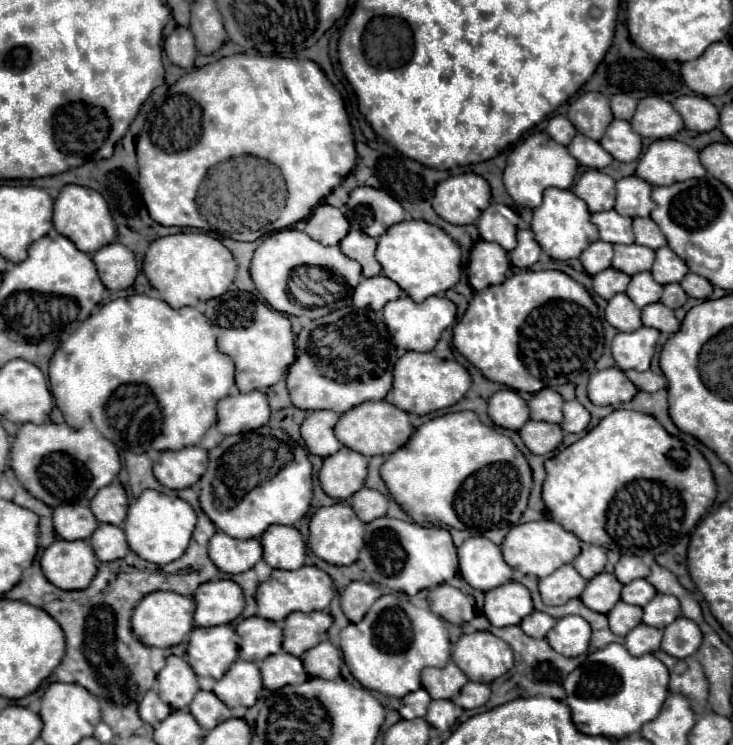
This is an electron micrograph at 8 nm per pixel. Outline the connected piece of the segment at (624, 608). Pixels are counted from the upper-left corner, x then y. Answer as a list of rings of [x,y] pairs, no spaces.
[[[618,601],[614,609],[608,613],[608,621],[610,621],[610,631],[614,631],[614,635],[624,637],[642,621],[642,609],[636,605]]]

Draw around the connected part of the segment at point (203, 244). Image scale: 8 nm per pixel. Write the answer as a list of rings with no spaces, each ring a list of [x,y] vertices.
[[[178,233],[150,243],[142,271],[150,285],[160,291],[160,297],[178,309],[186,305],[196,307],[202,301],[224,295],[234,283],[236,261],[234,255],[208,233]]]

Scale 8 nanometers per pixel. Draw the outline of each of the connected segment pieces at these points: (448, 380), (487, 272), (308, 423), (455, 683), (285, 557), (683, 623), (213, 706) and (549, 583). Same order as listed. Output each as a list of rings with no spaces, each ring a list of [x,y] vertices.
[[[406,351],[394,365],[392,403],[406,413],[428,415],[432,411],[452,407],[454,403],[458,403],[464,397],[464,393],[468,389],[470,389],[468,371],[456,361],[438,359],[434,353]]]
[[[478,241],[470,253],[468,281],[476,291],[482,291],[494,283],[502,283],[510,271],[508,253],[498,243]]]
[[[312,411],[304,419],[300,427],[300,435],[312,455],[328,457],[342,447],[342,443],[334,435],[334,425],[338,417],[340,415],[334,411]]]
[[[448,663],[442,669],[428,667],[422,671],[422,687],[432,699],[454,699],[466,683],[466,675],[454,663]]]
[[[270,525],[262,533],[264,561],[274,569],[300,569],[306,557],[302,535],[294,527]]]
[[[678,617],[674,623],[670,623],[670,627],[664,629],[662,649],[672,657],[678,659],[688,657],[698,651],[700,643],[702,643],[702,633],[698,625],[686,617]]]
[[[198,691],[190,703],[190,713],[196,717],[202,729],[214,729],[218,723],[224,723],[232,717],[230,707],[226,707],[214,693]]]
[[[562,565],[552,575],[540,579],[538,589],[546,605],[562,605],[574,597],[580,597],[586,583],[588,581],[582,579],[582,575],[572,565]]]

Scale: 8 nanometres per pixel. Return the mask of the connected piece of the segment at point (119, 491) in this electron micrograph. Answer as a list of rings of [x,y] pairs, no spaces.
[[[118,481],[102,487],[102,491],[98,491],[98,495],[90,501],[90,509],[100,523],[122,525],[128,511],[128,497],[124,487]]]

